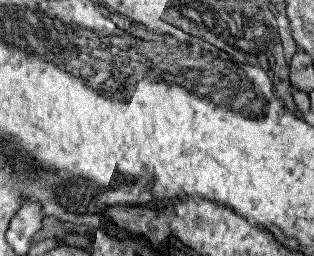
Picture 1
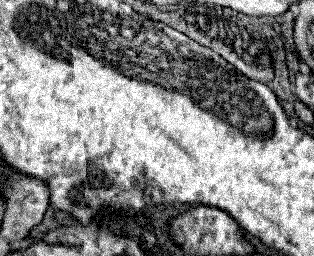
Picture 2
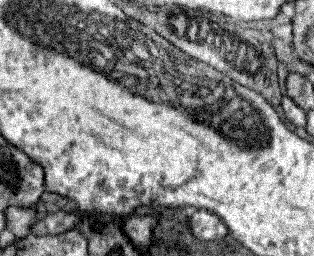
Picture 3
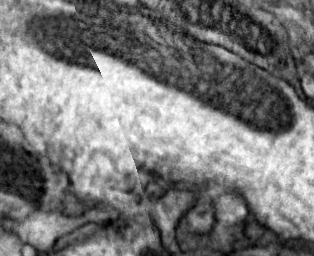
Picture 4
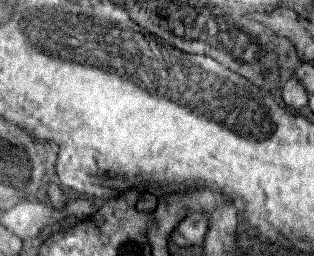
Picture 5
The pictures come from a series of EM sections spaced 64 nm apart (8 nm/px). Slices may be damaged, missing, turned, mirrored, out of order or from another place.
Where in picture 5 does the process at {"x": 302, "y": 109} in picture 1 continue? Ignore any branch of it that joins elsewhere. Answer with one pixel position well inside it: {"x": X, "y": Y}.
{"x": 294, "y": 94}

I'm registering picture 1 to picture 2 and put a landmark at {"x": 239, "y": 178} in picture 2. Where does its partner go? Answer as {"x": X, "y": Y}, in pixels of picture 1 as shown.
{"x": 239, "y": 162}

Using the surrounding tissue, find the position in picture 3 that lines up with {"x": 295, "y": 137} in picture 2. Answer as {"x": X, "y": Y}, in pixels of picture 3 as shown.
{"x": 283, "y": 142}

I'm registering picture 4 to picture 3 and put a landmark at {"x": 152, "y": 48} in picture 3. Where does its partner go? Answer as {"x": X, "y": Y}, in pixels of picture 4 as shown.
{"x": 166, "y": 32}

